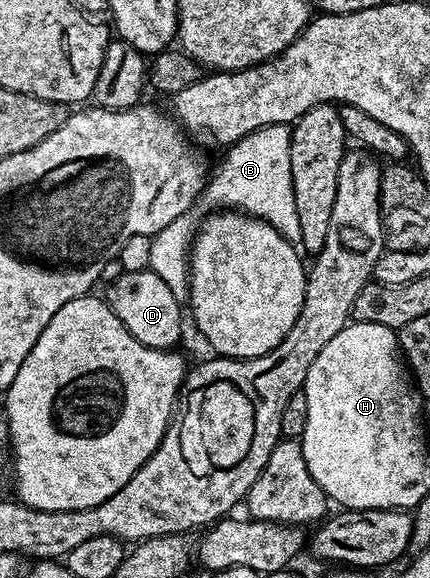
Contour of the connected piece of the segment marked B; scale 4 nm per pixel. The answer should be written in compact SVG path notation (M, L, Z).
M273 124L264 126L242 140L225 149L226 157L218 164L218 169L210 176L210 185L206 188L202 200L210 210L237 210L248 216L255 216L270 224L277 232L291 242L301 238L299 215L296 214L296 203L293 197L291 163L289 162L291 125Z

